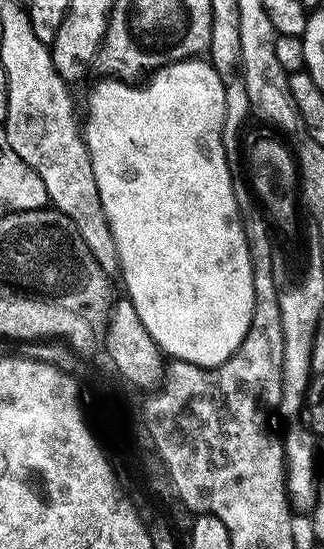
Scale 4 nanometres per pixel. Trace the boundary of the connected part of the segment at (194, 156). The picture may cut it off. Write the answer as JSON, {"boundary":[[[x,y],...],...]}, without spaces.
{"boundary":[[[206,58],[177,60],[159,68],[145,82],[127,82],[113,78],[102,78],[102,81],[90,92],[90,109],[84,114],[84,137],[90,151],[92,171],[96,178],[96,187],[103,203],[107,224],[111,228],[116,250],[118,251],[120,279],[126,286],[125,295],[130,304],[140,314],[140,322],[144,322],[144,330],[152,334],[167,357],[192,362],[201,368],[215,368],[232,354],[244,342],[250,329],[254,313],[254,291],[252,290],[252,262],[248,254],[248,242],[242,229],[242,217],[238,211],[236,194],[232,186],[232,174],[228,170],[228,158],[224,150],[224,82],[220,82],[220,74],[216,74],[213,64]]]}

